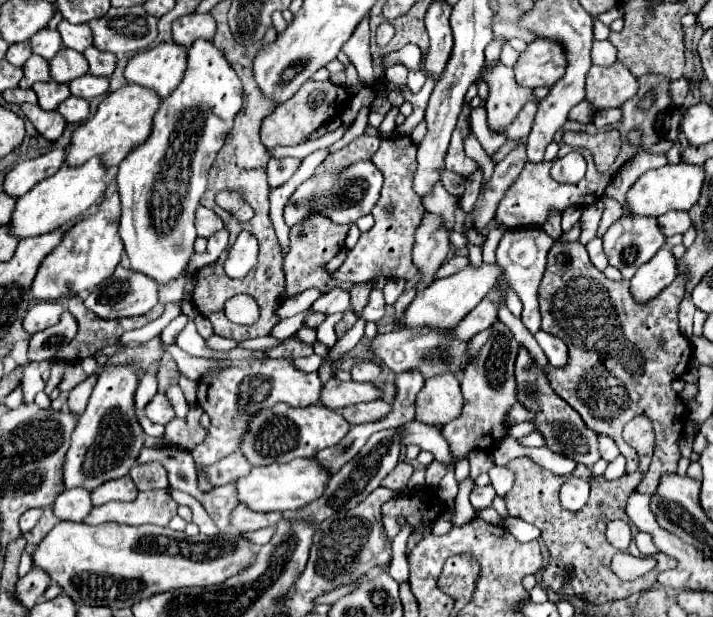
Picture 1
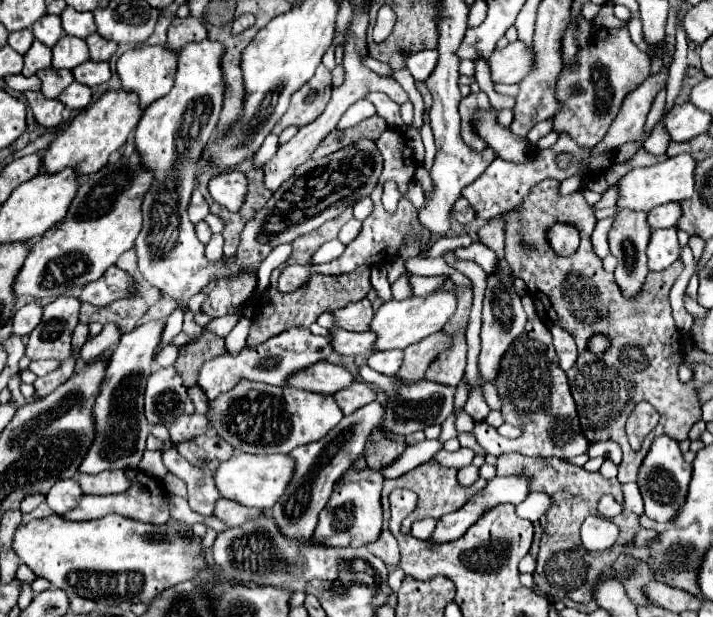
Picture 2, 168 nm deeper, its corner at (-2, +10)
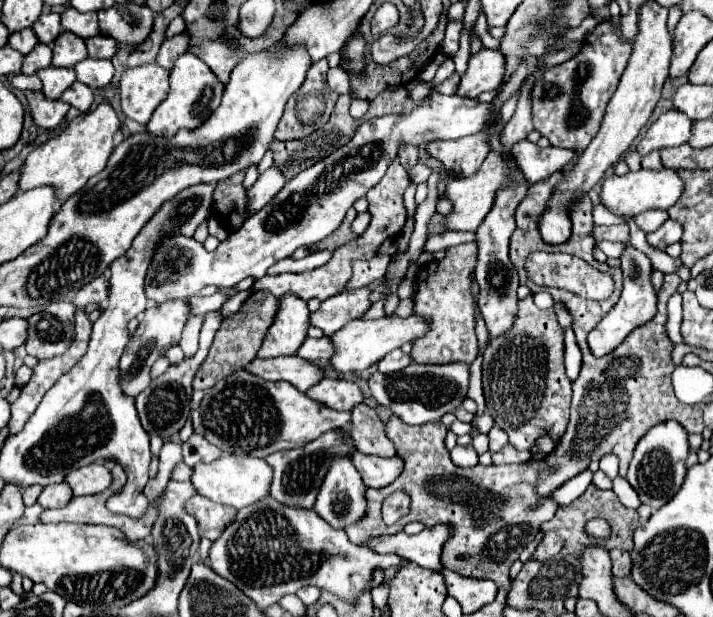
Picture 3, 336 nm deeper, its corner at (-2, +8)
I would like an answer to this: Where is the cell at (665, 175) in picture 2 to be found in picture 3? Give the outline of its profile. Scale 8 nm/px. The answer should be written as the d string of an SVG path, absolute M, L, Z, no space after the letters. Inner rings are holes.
M640 168L638 172L628 172L624 176L608 176L602 184L602 204L618 214L618 216L636 216L644 210L654 210L654 208L660 208L660 210L668 210L670 206L676 204L678 196L682 196L684 192L684 184L682 184L682 178L678 176L678 170L670 170L670 168L662 168L662 170L644 170Z

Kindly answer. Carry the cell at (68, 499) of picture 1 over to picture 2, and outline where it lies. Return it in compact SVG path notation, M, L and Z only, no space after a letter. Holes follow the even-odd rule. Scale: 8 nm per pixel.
M74 478L56 482L56 486L46 494L46 502L56 514L64 514L78 506L78 498L82 498L82 490Z

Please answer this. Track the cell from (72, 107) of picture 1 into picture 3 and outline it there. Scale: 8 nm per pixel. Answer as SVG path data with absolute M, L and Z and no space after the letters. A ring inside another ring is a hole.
M74 82L74 84L60 96L60 100L68 102L70 106L74 106L74 108L80 110L80 112L86 112L86 110L90 108L90 104L92 104L92 90L90 90L86 84L82 84L82 82Z

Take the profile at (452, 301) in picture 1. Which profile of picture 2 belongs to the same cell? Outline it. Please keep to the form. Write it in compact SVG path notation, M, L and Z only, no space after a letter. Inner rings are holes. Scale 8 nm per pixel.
M438 290L430 292L428 296L410 296L406 300L384 302L370 322L370 332L376 334L376 342L372 350L374 352L394 350L394 348L404 350L408 344L420 342L422 338L442 330L442 326L454 314L454 306L456 306L456 298L448 292L438 292Z

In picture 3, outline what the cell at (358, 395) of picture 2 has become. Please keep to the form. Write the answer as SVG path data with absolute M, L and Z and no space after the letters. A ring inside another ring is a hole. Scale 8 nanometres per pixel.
M324 378L306 394L326 404L328 408L344 410L344 412L350 412L356 404L364 402L364 394L360 386L352 380L342 380L342 378Z

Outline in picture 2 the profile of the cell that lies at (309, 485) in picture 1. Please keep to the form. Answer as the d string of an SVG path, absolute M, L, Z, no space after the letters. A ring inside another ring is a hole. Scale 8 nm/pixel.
M234 454L230 460L220 462L220 466L212 472L214 482L222 498L234 500L248 508L262 508L268 510L274 506L274 502L284 494L286 482L294 470L294 462L290 456L282 454Z

